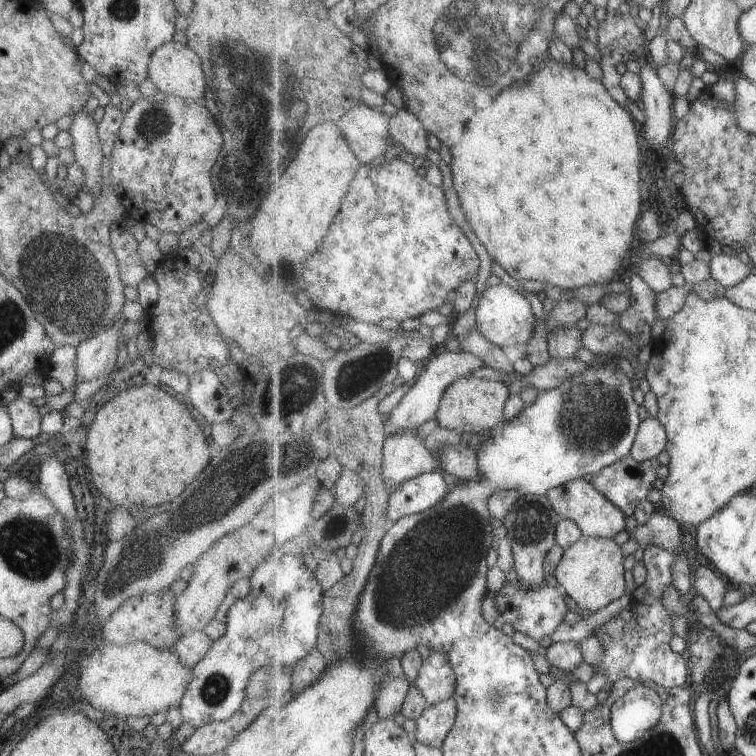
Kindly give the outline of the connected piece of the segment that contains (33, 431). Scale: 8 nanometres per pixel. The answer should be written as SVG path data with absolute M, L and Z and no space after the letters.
M18 397L7 409L12 419L14 434L18 438L34 439L43 432L42 415L32 401Z

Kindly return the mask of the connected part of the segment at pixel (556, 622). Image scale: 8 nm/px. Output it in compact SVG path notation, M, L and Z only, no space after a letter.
M520 579L514 584L506 581L504 586L495 592L495 600L501 621L507 622L516 631L522 632L536 641L541 641L546 636L552 636L556 629L563 625L570 612L563 594L556 587L548 585L536 588L536 590L527 590Z

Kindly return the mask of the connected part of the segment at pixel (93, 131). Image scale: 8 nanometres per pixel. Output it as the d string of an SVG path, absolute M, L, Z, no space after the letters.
M83 109L72 116L69 134L73 140L75 161L86 176L84 186L93 198L98 198L103 156L102 145L97 129L98 124L94 122L92 114Z

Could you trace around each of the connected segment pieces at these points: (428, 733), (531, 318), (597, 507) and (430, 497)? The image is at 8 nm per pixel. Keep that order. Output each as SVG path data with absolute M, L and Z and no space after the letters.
M455 699L431 706L417 720L417 740L428 746L443 747L458 717L459 703Z
M499 283L488 288L481 301L477 305L477 322L480 332L500 346L516 346L516 344L526 344L534 338L538 316L534 312L532 302L516 288L508 284Z
M579 478L550 490L547 494L562 519L572 519L580 524L583 534L590 537L613 539L628 528L628 515L607 495L602 494L593 482Z
M441 471L428 472L404 482L396 492L388 495L386 518L389 527L405 516L430 510L444 500L451 488Z

